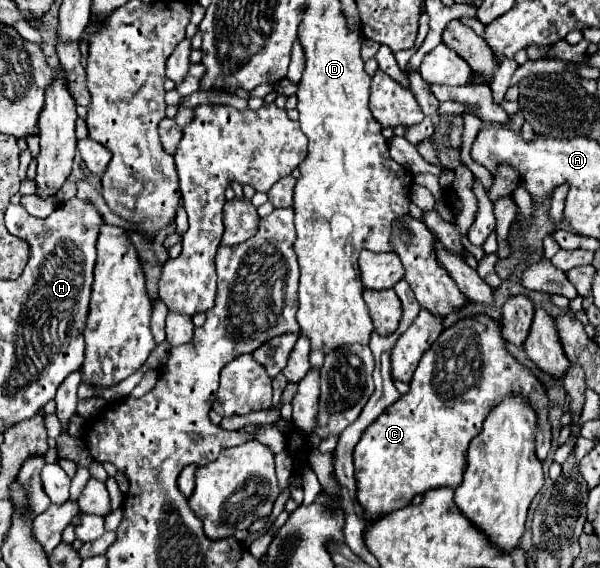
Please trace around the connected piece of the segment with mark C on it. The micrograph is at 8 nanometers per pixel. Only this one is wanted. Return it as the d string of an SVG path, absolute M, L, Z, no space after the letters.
M487 314L459 320L443 330L437 342L423 354L413 380L411 390L391 404L373 424L367 426L361 440L355 446L353 462L357 476L357 500L365 508L371 520L387 516L411 502L413 496L425 494L437 486L461 484L465 472L465 458L469 442L481 432L487 412L509 392L523 392L531 396L533 408L537 408L541 432L537 432L537 458L545 460L551 448L551 424L549 424L549 396L543 382L525 368L517 358L507 352L507 340L501 336L501 324Z

